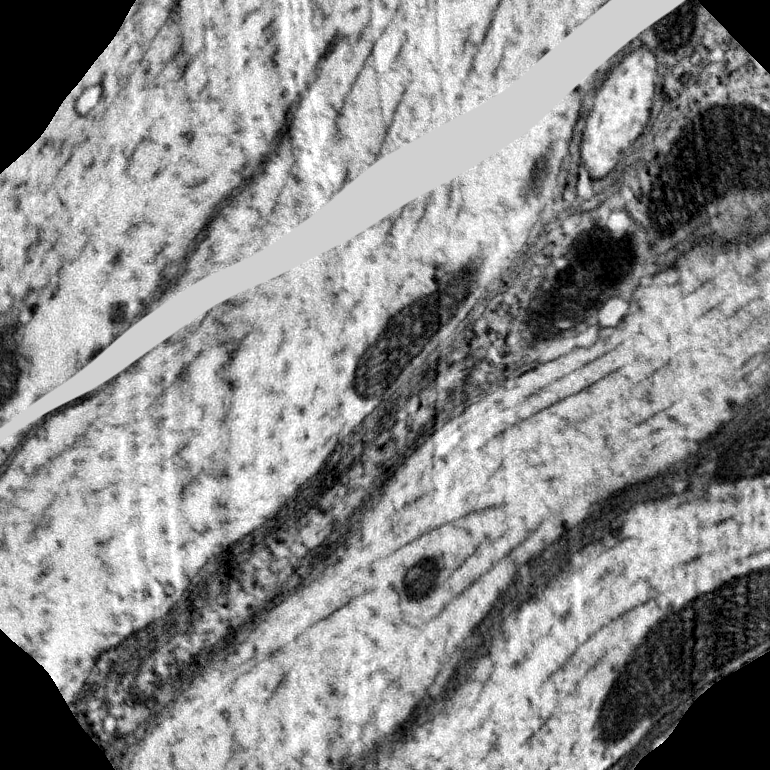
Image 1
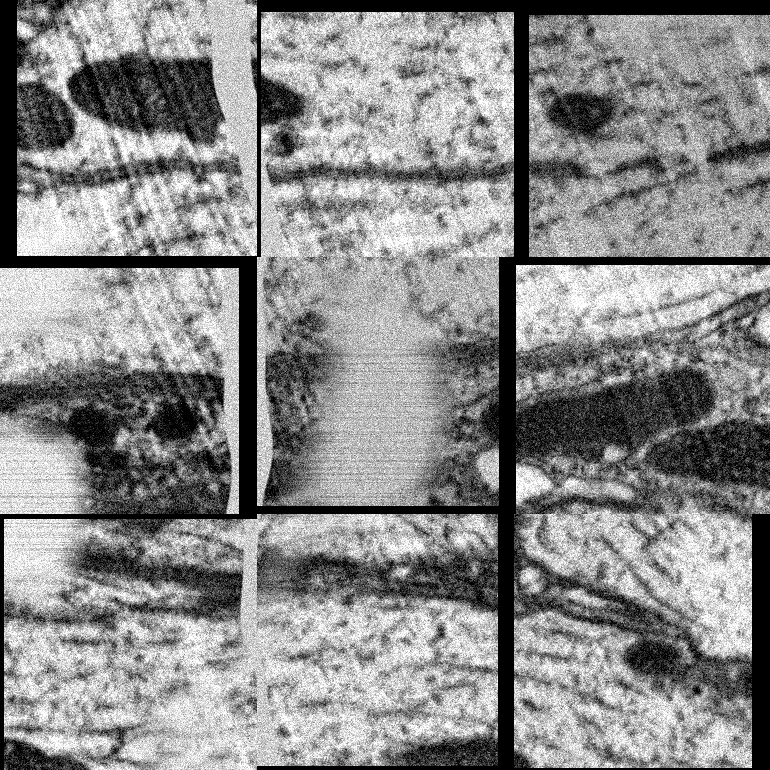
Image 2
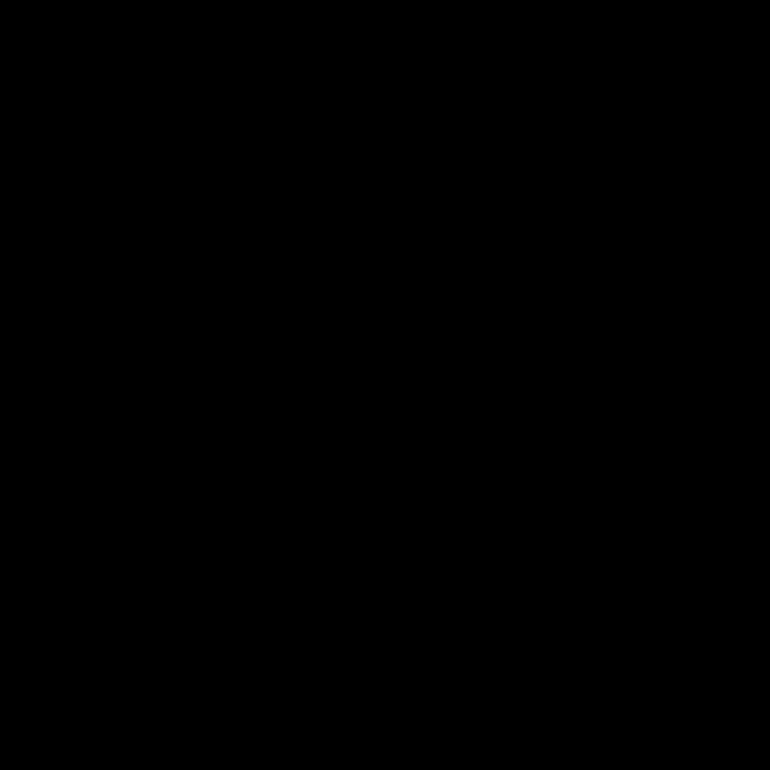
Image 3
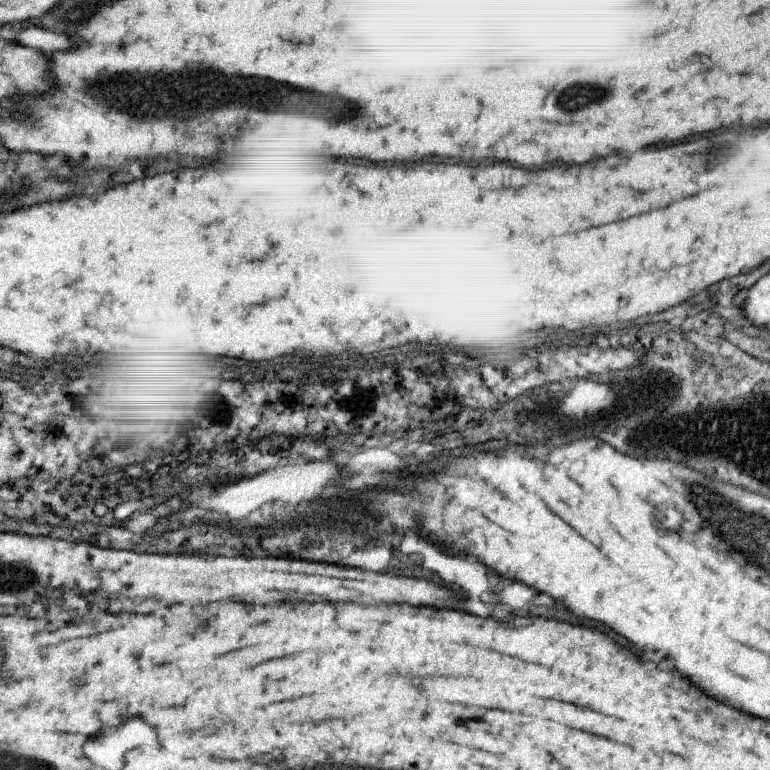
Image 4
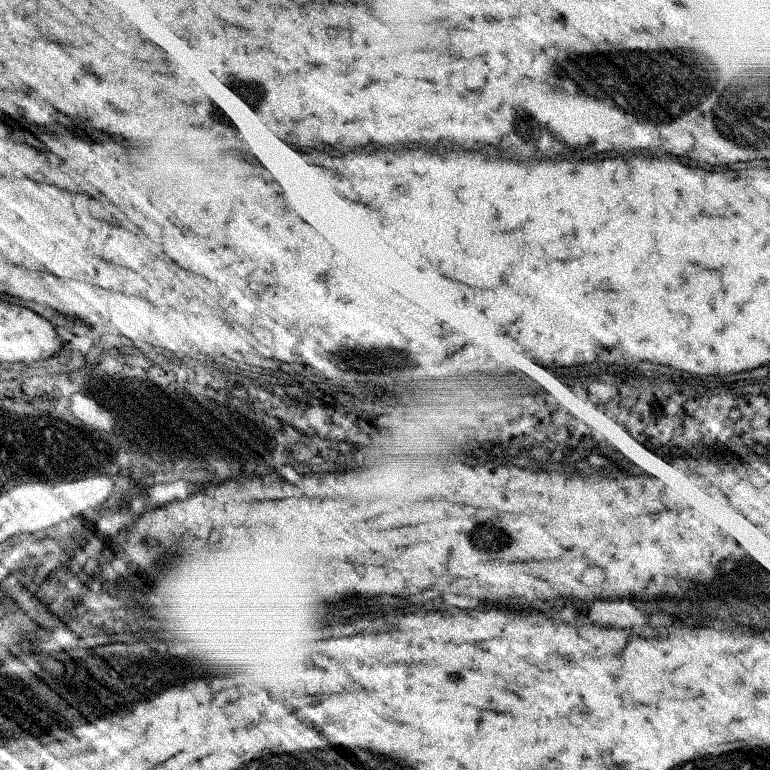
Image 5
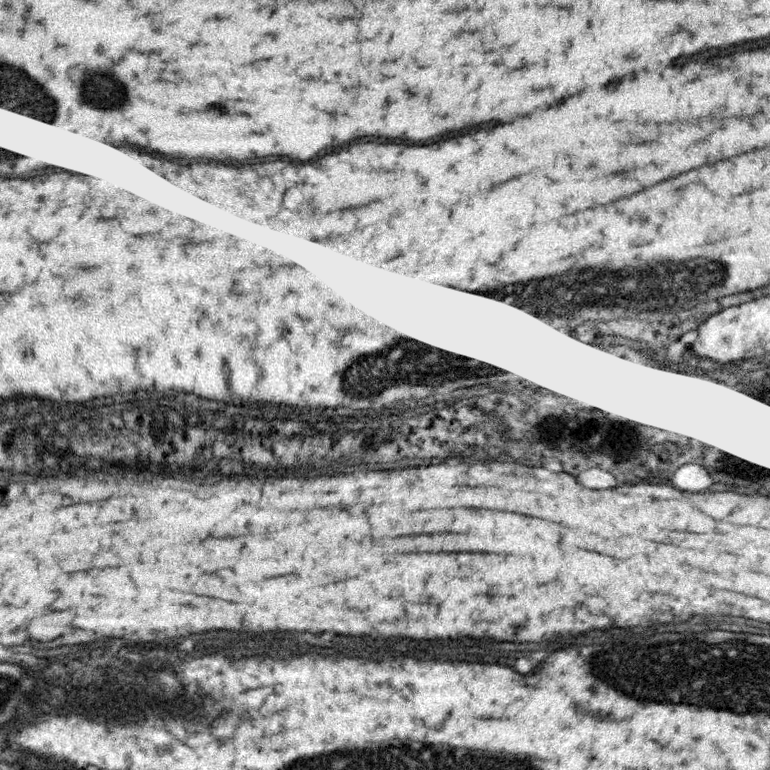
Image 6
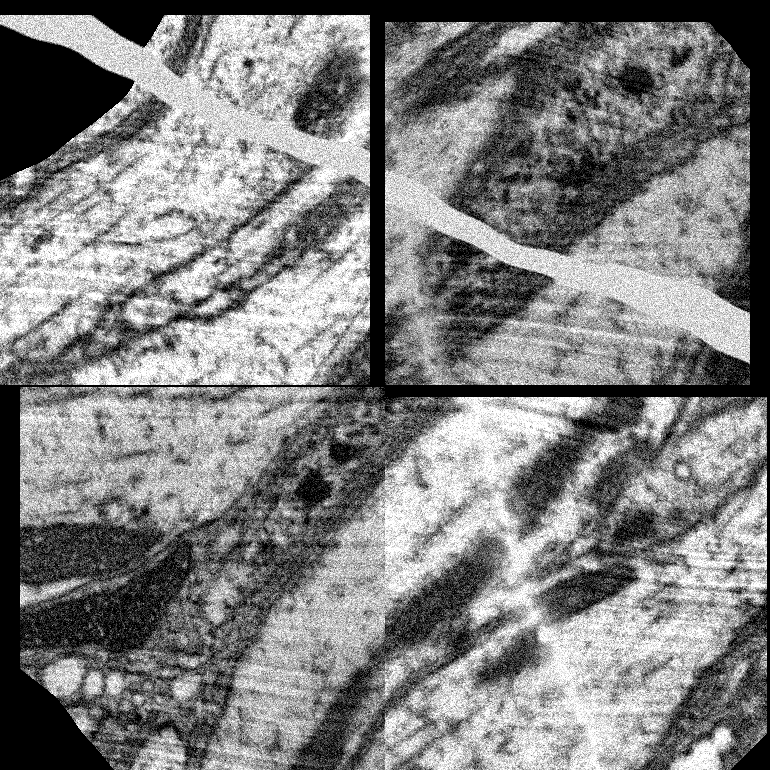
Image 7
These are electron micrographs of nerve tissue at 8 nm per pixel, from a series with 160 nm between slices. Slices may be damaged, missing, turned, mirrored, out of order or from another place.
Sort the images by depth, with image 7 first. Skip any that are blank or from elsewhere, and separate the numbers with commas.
7, 4, 2, 5, 1, 6

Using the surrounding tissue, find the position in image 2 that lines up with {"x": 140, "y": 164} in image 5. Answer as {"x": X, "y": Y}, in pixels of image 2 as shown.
{"x": 659, "y": 170}

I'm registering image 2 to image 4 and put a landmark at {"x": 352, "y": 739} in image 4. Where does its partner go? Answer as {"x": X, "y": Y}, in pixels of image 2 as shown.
{"x": 355, "y": 733}

